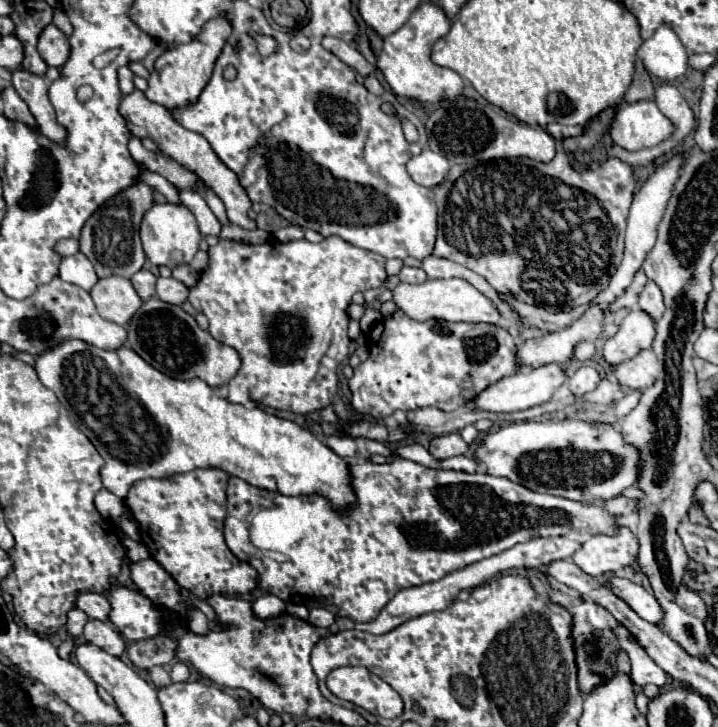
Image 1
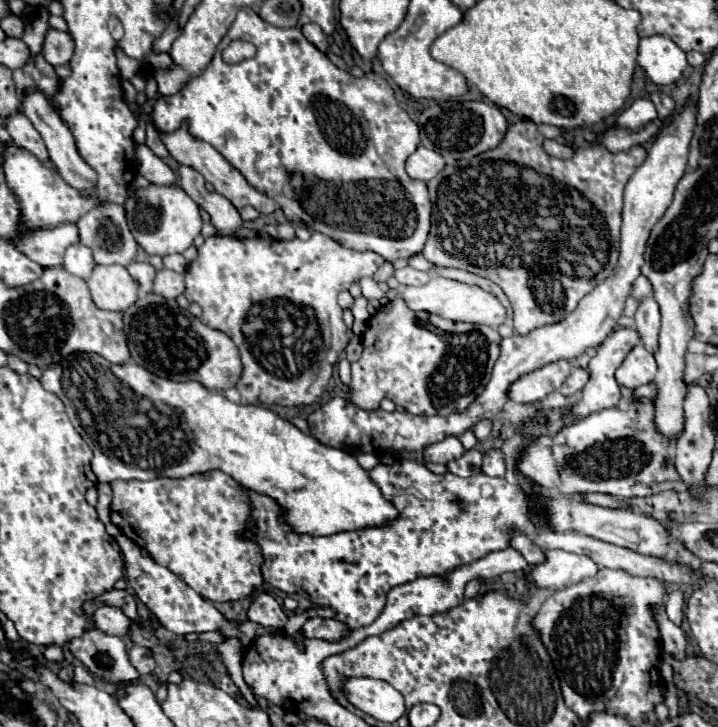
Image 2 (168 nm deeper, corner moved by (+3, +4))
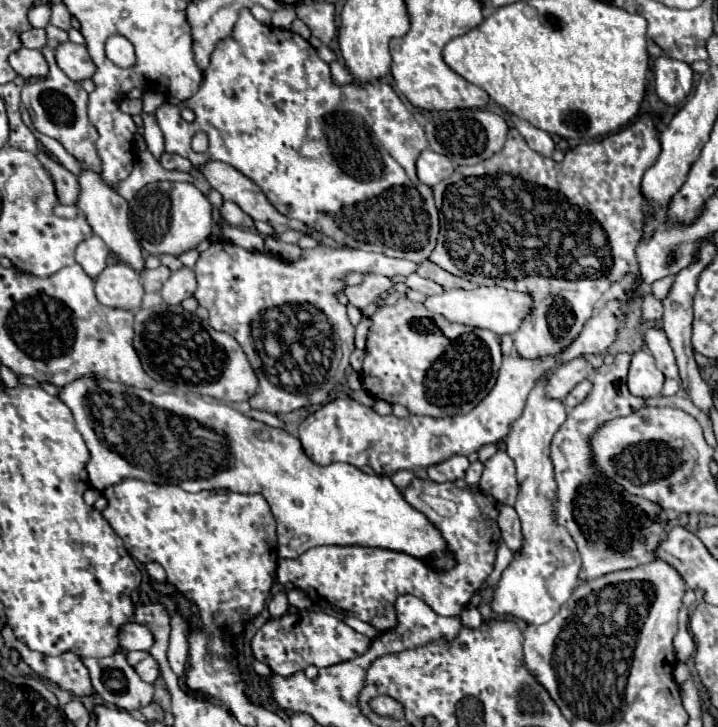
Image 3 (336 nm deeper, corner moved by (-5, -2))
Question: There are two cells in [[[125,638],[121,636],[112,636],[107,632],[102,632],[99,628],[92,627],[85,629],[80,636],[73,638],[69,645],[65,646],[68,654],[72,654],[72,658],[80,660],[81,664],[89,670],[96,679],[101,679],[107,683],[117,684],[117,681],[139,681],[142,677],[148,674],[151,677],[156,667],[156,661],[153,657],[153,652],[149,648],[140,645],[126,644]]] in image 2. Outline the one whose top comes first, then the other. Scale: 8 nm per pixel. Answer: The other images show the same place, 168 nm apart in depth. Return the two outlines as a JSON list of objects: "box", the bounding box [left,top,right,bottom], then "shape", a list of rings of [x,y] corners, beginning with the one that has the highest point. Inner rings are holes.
[{"box":[65,627,142,685],"shape":[[[92,627],[73,638],[65,648],[68,654],[70,649],[70,656],[80,660],[96,679],[113,685],[117,681],[132,683],[139,681],[142,676],[132,666],[127,654],[128,644],[124,646],[124,641],[125,638],[121,636],[112,636]]]},{"box":[127,644,156,677],"shape":[[[130,644],[127,654],[132,666],[136,668],[142,677],[145,677],[146,674],[148,674],[148,677],[153,675],[156,661],[154,660],[151,649],[140,645]]]}]

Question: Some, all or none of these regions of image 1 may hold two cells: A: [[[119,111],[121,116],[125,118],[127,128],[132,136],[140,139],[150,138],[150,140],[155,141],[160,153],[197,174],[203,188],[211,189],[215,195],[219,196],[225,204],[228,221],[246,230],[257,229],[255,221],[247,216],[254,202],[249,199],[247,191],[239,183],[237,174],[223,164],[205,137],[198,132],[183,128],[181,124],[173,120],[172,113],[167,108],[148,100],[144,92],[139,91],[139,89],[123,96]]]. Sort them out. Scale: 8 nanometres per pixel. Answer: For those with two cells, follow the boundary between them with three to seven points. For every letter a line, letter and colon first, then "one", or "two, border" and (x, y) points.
A: one

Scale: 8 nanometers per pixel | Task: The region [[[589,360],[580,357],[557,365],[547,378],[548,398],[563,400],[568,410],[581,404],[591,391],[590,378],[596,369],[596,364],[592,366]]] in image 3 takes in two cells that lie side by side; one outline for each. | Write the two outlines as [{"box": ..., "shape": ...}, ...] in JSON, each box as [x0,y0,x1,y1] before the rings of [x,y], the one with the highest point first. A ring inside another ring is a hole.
[{"box":[547,358,596,400],"shape":[[[574,358],[555,367],[553,374],[547,378],[548,398],[563,400],[578,383],[592,377],[596,364],[588,362],[590,358]]]},{"box":[563,379,592,409],"shape":[[[586,379],[583,382],[580,382],[571,390],[570,393],[566,395],[566,398],[563,399],[564,404],[566,405],[567,409],[574,408],[581,404],[581,402],[586,399],[586,396],[590,393],[592,388],[591,379]]]}]

